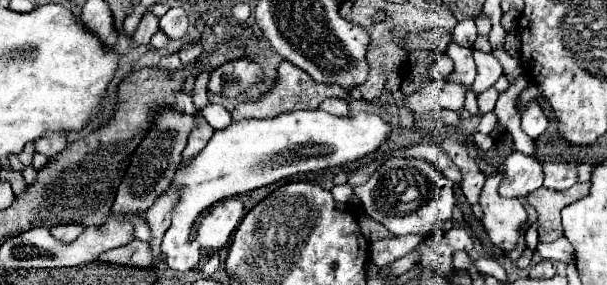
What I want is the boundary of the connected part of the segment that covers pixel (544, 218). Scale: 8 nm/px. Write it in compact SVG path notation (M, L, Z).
M577 183L567 191L549 191L537 189L535 193L527 195L527 203L537 211L537 233L539 241L555 241L563 235L561 227L561 209L589 193L589 183Z

